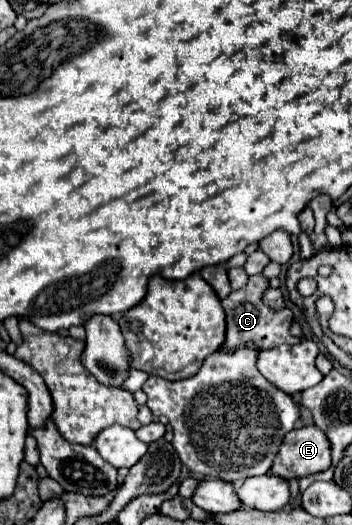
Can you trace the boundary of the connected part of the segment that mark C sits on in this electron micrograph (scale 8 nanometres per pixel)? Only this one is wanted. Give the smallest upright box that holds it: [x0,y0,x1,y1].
[223,274,299,350]

